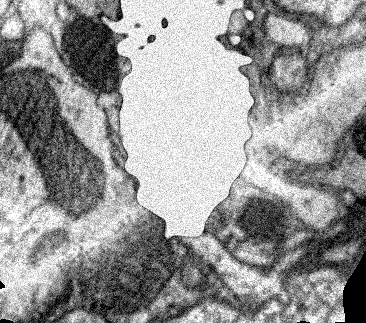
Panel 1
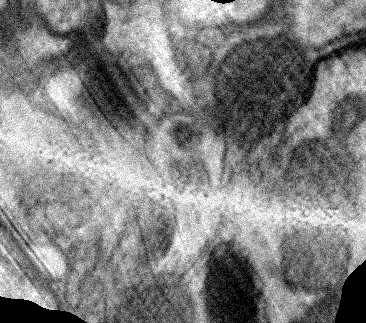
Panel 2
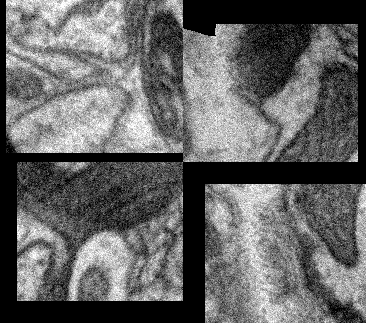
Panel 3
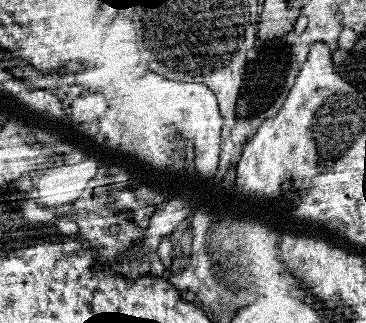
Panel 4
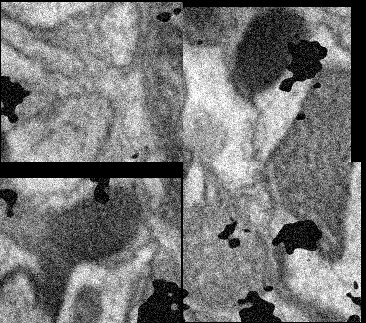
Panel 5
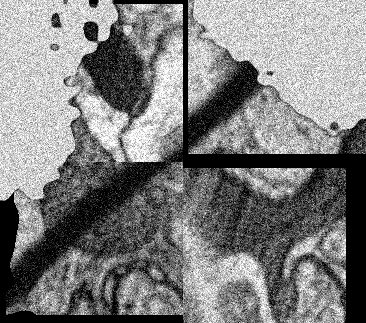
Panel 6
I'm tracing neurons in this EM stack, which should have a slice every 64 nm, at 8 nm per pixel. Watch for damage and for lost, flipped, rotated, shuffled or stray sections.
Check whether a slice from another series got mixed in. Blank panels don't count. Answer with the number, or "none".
none

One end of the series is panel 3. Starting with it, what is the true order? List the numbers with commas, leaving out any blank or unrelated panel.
3, 6, 5, 2, 1, 4

